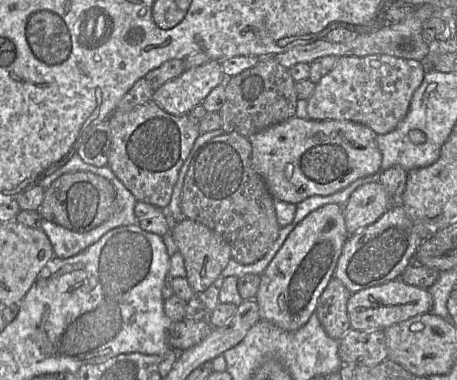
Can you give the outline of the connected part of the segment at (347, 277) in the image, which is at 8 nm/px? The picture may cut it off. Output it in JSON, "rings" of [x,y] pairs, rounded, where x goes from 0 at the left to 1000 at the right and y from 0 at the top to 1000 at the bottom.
{"rings":[[[882,539],[858,542],[823,584],[761,621],[731,729],[770,774],[871,734],[904,692],[926,634],[917,597],[893,571]]]}

